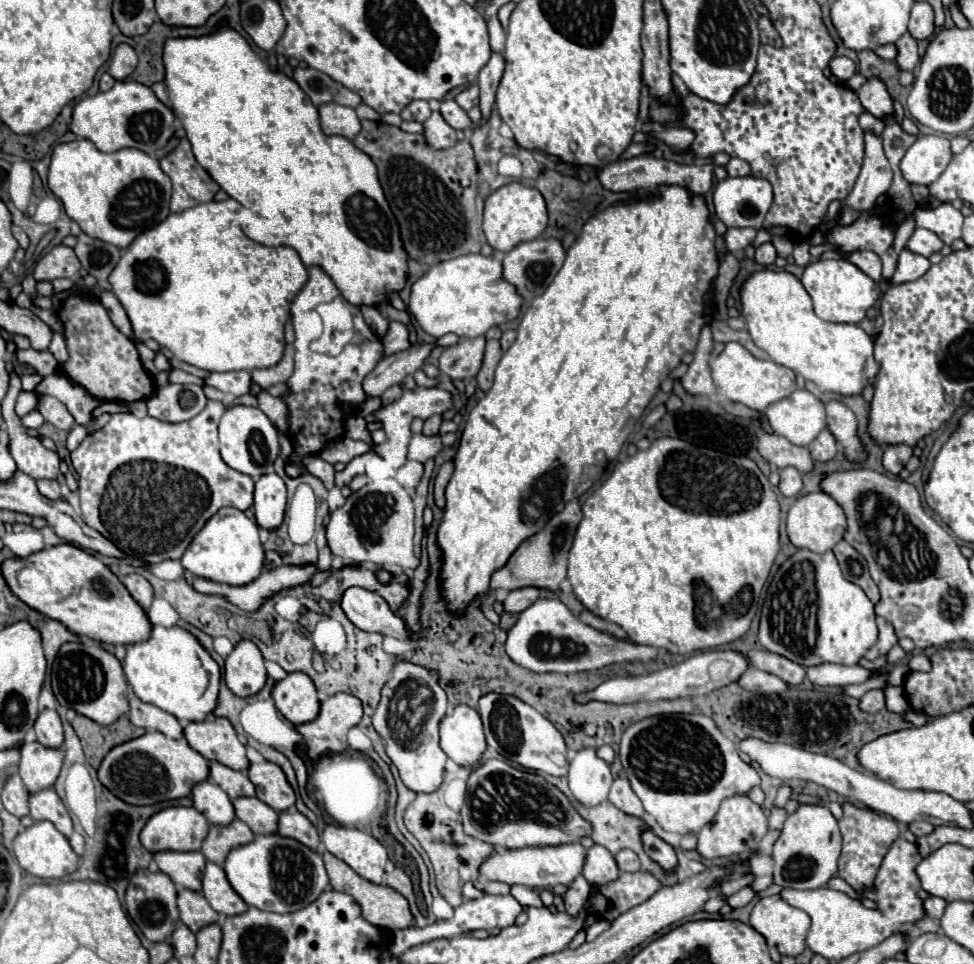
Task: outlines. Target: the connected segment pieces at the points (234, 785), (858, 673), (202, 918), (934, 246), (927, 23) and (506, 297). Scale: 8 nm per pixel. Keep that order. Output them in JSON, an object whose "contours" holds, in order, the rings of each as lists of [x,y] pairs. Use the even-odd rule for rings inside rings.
{"contours":[[[[210,762],[210,780],[214,780],[232,800],[240,796],[254,796],[254,784],[246,772],[236,772],[220,762]]],[[[818,664],[808,668],[808,680],[814,686],[850,686],[850,684],[862,684],[866,678],[870,678],[870,670],[862,666],[842,666],[842,664]]],[[[180,890],[178,892],[178,908],[180,908],[180,920],[192,932],[198,932],[204,926],[216,924],[220,920],[220,914],[214,908],[212,908],[212,916],[210,916],[210,904],[200,892]]],[[[916,228],[912,238],[908,240],[906,248],[916,252],[916,254],[922,254],[922,256],[930,256],[934,252],[940,252],[940,248],[944,246],[944,242],[930,230],[926,228]]],[[[916,2],[914,8],[912,8],[912,14],[910,14],[908,32],[916,40],[928,40],[934,34],[934,30],[936,30],[936,26],[934,26],[934,10],[926,2]]],[[[466,254],[454,260],[438,262],[412,284],[410,304],[406,310],[416,318],[418,326],[434,338],[448,332],[462,338],[484,336],[488,328],[514,320],[520,312],[522,298],[500,276],[502,262],[494,256],[488,258],[482,254]]]]}

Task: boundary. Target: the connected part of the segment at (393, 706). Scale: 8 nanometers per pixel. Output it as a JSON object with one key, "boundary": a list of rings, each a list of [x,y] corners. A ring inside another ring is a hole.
{"boundary":[[[398,660],[390,680],[382,688],[382,700],[372,716],[374,728],[386,744],[390,760],[400,770],[402,782],[414,792],[434,792],[444,778],[448,756],[438,744],[438,724],[448,710],[446,692],[438,684],[438,672],[408,660]]]}

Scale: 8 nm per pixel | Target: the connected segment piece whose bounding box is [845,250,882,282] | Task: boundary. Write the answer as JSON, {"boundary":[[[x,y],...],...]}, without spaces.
{"boundary":[[[860,250],[860,252],[846,255],[845,259],[850,260],[852,264],[856,264],[872,280],[876,280],[876,282],[882,280],[882,262],[880,262],[880,256],[878,254],[868,252],[868,250]]]}

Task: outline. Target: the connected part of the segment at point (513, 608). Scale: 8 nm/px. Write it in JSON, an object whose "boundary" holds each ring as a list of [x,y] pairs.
{"boundary":[[[518,588],[508,592],[506,600],[504,600],[504,612],[510,614],[518,614],[522,610],[526,610],[530,604],[534,604],[534,600],[540,598],[540,590],[538,588]]]}

